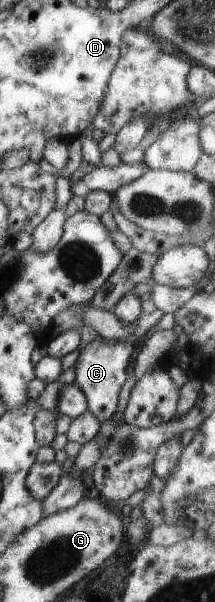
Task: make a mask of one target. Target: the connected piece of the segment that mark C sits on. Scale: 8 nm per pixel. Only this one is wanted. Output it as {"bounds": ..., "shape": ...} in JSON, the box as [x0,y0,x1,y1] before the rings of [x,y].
{"bounds":[73,336,134,425],"shape":[[[97,336],[80,349],[79,355],[73,364],[75,376],[73,382],[84,393],[87,400],[87,409],[99,420],[99,425],[114,414],[118,392],[126,378],[126,368],[130,364],[134,348],[131,344],[118,339],[105,339]]]}

